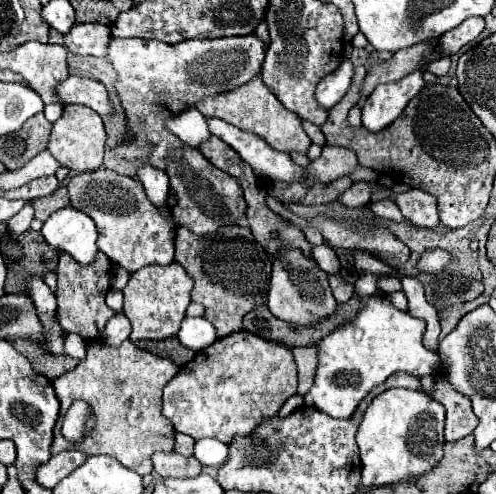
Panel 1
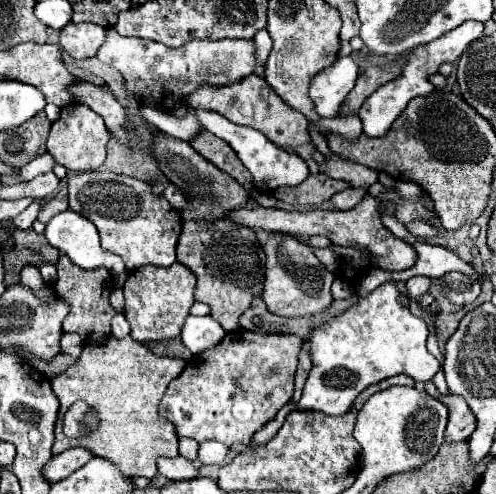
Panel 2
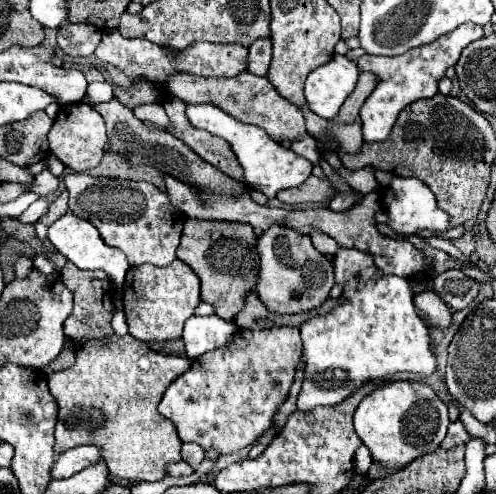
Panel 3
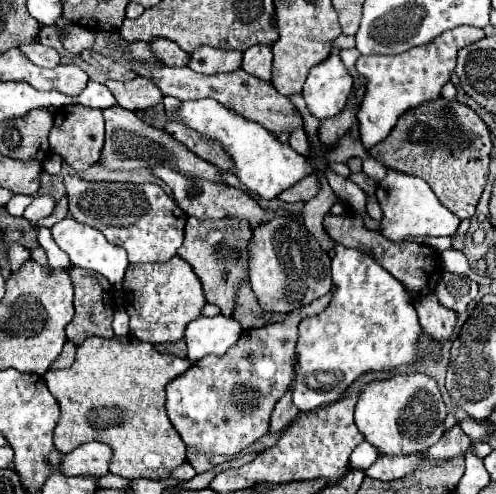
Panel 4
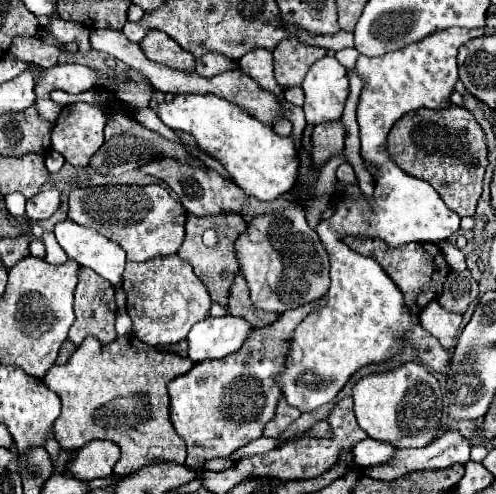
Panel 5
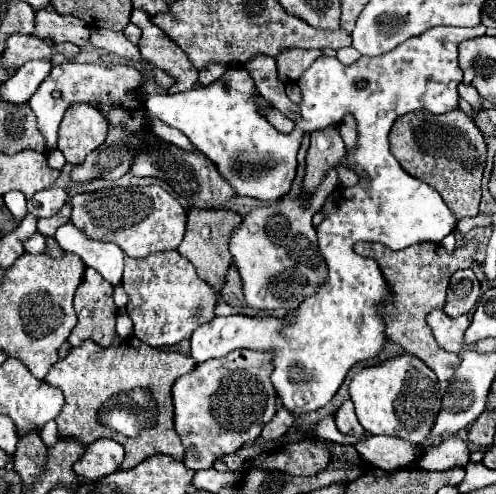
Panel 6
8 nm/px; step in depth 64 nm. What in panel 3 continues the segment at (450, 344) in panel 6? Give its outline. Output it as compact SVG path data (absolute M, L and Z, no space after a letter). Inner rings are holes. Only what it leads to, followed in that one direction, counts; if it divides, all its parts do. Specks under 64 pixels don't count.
M426 290L426 292L422 292L422 294L416 294L416 296L414 296L414 304L426 314L426 318L424 318L426 324L440 326L440 328L450 326L450 318L452 318L452 314L448 312L446 304L438 298L436 292Z

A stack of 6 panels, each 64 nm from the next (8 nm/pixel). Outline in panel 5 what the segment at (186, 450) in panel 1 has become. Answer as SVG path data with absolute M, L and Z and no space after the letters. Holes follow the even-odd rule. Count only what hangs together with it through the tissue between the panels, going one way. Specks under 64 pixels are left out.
M214 458L214 460L204 460L200 470L208 470L208 472L216 472L216 470L226 470L230 466L234 466L234 460L226 460L226 458Z

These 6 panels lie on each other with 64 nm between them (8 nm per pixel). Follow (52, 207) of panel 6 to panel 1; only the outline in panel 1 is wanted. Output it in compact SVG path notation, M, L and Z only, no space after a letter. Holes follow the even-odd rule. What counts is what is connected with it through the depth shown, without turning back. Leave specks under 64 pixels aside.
M26 204L16 216L12 216L8 220L8 230L14 234L22 234L30 228L32 220L34 220L34 208L32 208L32 204Z

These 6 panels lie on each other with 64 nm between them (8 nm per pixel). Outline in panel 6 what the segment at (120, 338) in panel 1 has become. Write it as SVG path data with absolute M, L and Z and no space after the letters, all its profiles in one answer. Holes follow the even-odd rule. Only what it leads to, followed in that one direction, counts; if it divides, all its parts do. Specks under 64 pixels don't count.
M120 312L118 318L116 318L116 332L120 338L126 338L126 336L132 336L132 320L126 312Z

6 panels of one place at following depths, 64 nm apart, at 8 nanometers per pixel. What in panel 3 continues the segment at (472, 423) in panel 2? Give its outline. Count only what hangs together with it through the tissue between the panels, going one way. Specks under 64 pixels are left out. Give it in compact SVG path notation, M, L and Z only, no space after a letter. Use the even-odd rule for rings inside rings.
M456 420L456 424L450 424L448 426L448 434L442 442L442 448L454 448L454 446L460 446L460 444L466 444L470 440L470 434L466 432L462 420Z

